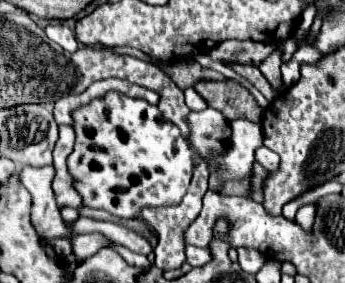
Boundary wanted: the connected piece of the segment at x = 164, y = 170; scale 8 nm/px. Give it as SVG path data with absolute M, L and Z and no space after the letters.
M108 93L104 99L96 99L74 113L74 131L76 145L68 157L68 169L74 177L74 187L82 195L86 207L104 209L118 217L132 219L144 207L172 205L182 201L186 185L192 177L190 149L178 127L164 119L156 105L140 99L130 99L120 93Z

